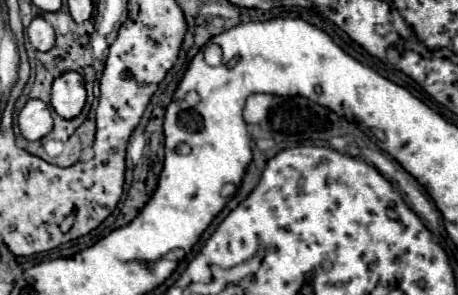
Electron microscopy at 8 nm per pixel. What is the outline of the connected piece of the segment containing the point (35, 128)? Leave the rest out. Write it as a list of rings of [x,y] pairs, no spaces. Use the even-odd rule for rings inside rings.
[[[28,100],[18,114],[18,126],[26,140],[40,140],[52,130],[52,114],[46,102]]]

